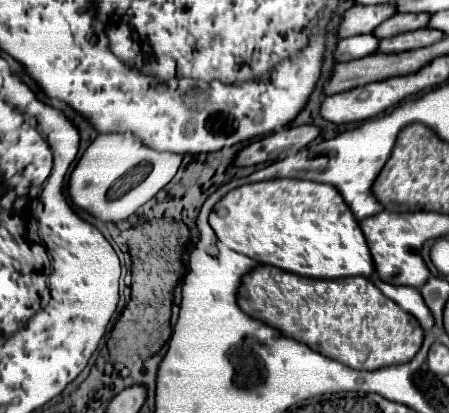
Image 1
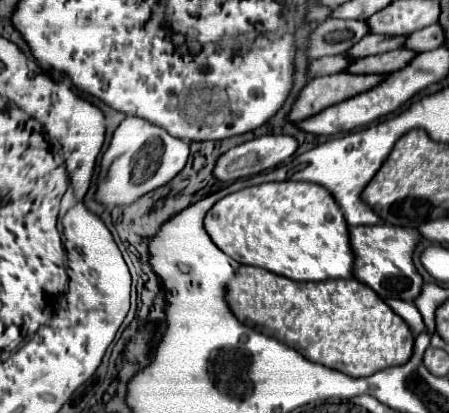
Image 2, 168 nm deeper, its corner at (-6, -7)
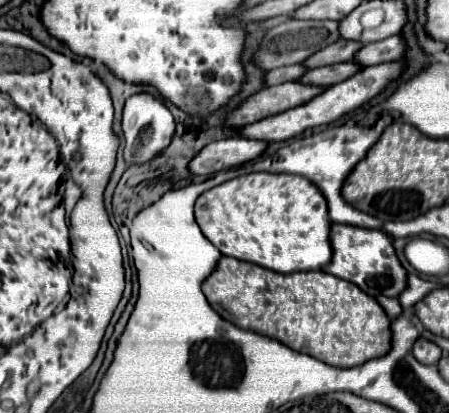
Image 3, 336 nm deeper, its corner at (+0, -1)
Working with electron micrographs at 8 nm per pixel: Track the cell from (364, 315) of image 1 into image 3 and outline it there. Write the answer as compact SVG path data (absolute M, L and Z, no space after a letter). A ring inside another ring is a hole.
M221 257L215 271L205 279L203 293L211 307L233 325L273 337L283 345L321 359L333 367L357 367L369 359L387 355L391 349L391 321L377 299L363 293L357 285L327 275L325 271L301 271L283 275L253 263L237 261L233 257Z

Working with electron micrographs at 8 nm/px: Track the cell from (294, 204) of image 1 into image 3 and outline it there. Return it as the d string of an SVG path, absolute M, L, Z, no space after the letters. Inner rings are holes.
M249 173L235 177L205 191L195 203L195 219L203 235L227 257L249 261L277 273L295 271L319 271L329 265L333 257L331 249L331 219L327 201L319 193L317 185L301 175L277 175L277 173Z

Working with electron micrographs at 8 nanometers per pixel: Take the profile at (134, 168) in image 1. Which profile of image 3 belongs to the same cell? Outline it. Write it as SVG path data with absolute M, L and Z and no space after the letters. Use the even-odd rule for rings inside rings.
M139 93L127 99L123 107L123 117L121 117L121 129L123 129L123 159L129 165L143 165L155 159L165 147L169 147L173 135L175 135L175 121L171 111L157 101L155 95L149 93Z

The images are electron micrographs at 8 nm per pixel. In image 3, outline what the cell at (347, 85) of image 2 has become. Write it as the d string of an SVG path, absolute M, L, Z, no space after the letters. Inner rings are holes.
M287 81L275 87L265 87L257 95L253 95L249 101L241 103L239 109L235 109L229 117L227 123L235 127L243 127L261 119L267 119L271 115L277 115L281 111L293 109L297 105L303 105L323 93L327 87L319 85L305 85L301 81Z

